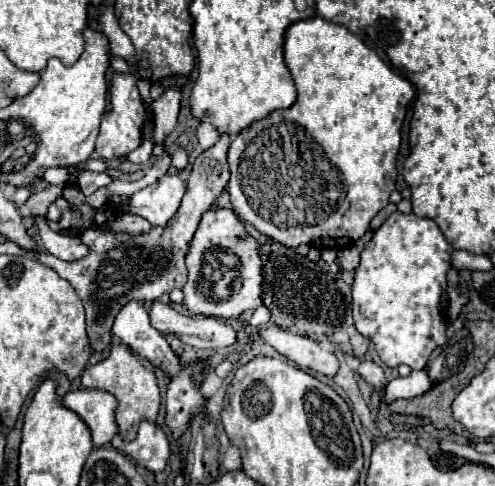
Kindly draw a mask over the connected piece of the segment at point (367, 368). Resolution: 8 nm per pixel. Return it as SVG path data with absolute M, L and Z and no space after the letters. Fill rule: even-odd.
M362 360L360 362L360 366L358 366L358 372L360 372L360 376L370 384L370 386L374 386L376 390L384 390L384 386L388 384L388 378L386 378L386 374L384 374L384 370L376 364L376 362L372 362L372 360Z

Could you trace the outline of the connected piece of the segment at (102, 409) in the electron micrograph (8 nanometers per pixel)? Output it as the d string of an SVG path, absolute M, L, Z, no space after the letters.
M80 388L64 394L62 404L84 420L84 424L90 428L94 446L106 446L112 436L118 434L118 426L114 422L118 402L112 394Z

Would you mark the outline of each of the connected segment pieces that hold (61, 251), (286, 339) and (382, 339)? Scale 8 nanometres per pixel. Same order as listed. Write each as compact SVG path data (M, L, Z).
M36 218L32 224L38 226L40 230L38 236L42 246L60 260L80 260L90 252L88 246L78 236L64 236L64 234L52 232L46 224L46 218Z
M264 326L258 330L258 338L266 344L270 344L278 354L286 356L300 368L316 370L324 376L334 376L338 372L338 358L334 352L316 340L310 340L306 336L292 334L278 326Z
M402 212L390 214L364 246L352 284L352 312L356 330L374 342L378 356L388 368L400 364L408 364L414 370L424 368L430 354L446 344L446 322L440 314L440 296L446 290L446 270L450 270L452 252L454 248L446 244L444 234L434 220Z

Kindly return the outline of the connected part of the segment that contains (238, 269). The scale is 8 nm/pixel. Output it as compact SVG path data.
M212 208L204 212L198 230L188 248L188 282L184 290L184 308L190 314L232 318L246 310L262 306L260 292L264 282L260 242L252 238L230 208Z

